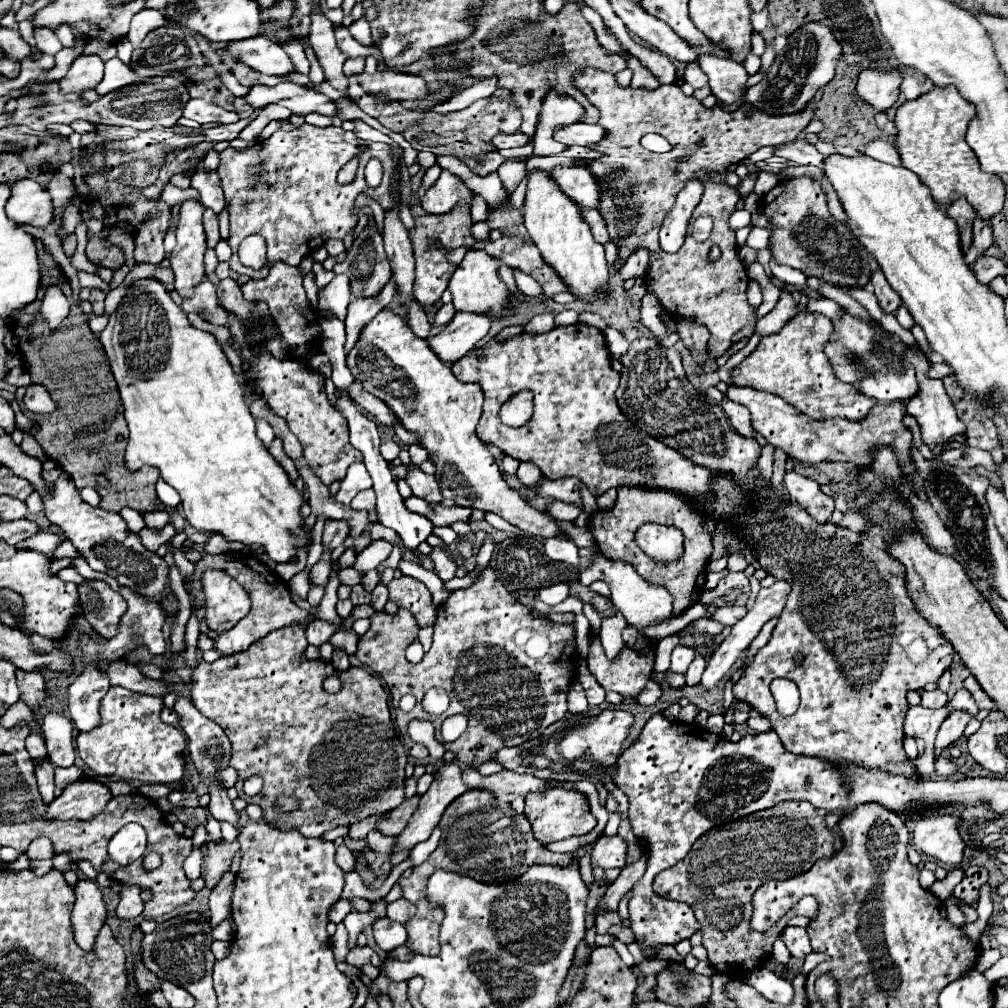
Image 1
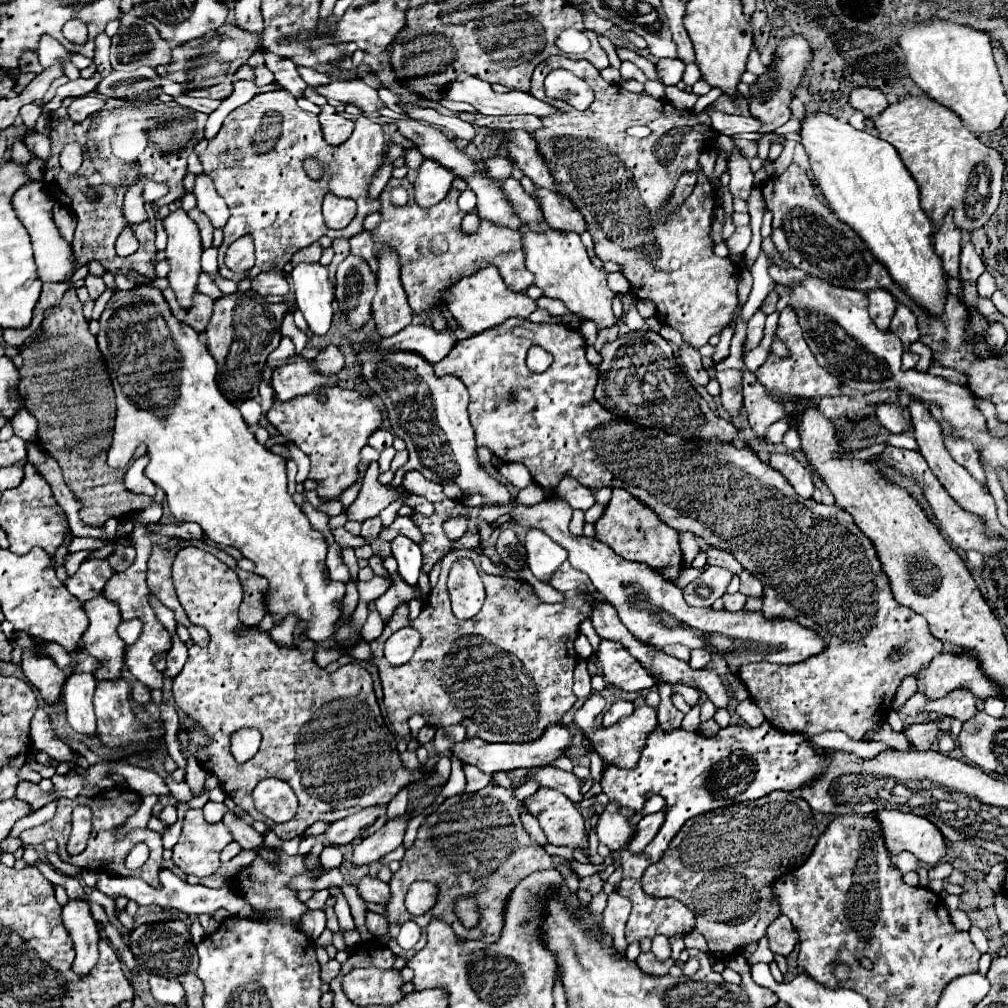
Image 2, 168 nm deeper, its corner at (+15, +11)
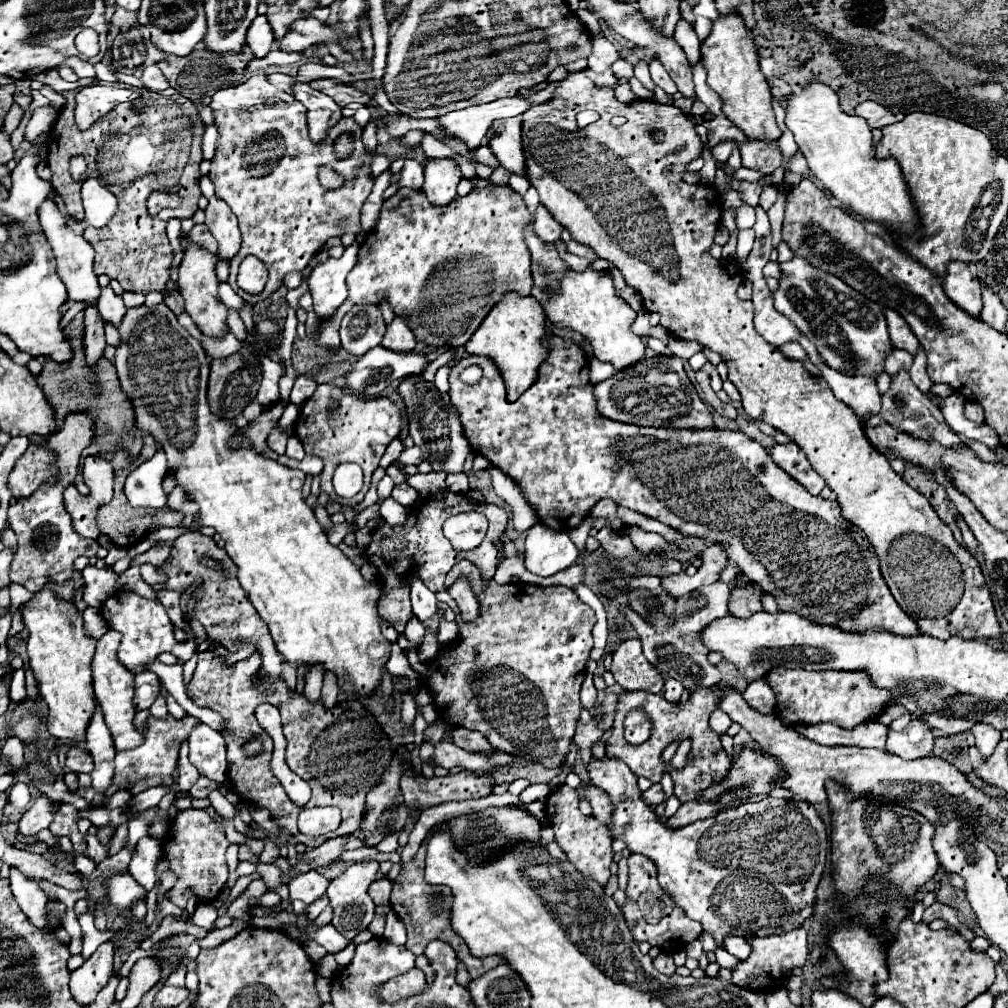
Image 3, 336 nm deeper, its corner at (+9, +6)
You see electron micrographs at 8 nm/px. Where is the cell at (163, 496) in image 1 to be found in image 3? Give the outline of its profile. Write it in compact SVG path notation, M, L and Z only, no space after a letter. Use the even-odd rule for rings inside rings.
M158 450L148 462L130 472L126 480L126 496L132 506L166 506L168 494L162 488L162 480L168 474L166 454Z

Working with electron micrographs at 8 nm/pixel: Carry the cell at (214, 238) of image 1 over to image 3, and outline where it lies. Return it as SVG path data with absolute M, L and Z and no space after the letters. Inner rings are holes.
M196 224L196 226L190 230L188 238L190 238L194 244L202 246L204 250L208 250L208 252L212 252L212 254L216 254L216 242L214 242L212 234L206 230L206 226L204 226L204 224Z

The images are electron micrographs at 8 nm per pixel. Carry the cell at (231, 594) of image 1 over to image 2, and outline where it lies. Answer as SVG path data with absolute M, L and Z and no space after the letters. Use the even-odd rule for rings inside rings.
M180 549L172 565L172 577L178 601L182 603L188 619L210 633L208 647L190 647L186 665L180 675L174 677L174 699L176 705L194 721L188 735L194 735L196 727L200 727L212 739L212 743L198 749L198 763L218 777L220 787L228 793L228 797L252 819L256 819L258 811L252 807L250 795L256 783L266 777L286 781L298 797L298 811L290 821L264 821L280 839L292 839L316 821L336 821L370 805L388 805L388 801L404 785L422 779L420 771L412 773L402 767L396 751L396 739L384 723L372 689L372 677L364 667L358 663L346 663L338 671L326 673L316 665L314 649L302 651L296 645L280 645L268 631L258 627L246 627L246 631L238 635L236 629L240 627L238 609L243 599L242 585L238 575L228 565L204 549ZM242 727L258 729L262 733L262 743L258 753L240 765L232 757L230 737Z

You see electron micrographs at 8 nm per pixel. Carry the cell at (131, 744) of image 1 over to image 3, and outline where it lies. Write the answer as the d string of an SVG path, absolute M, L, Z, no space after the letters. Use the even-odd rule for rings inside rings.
M74 746L74 748L70 748L70 752L66 756L66 768L72 772L78 772L78 774L80 772L90 774L94 770L94 764L92 764L90 754L82 746Z

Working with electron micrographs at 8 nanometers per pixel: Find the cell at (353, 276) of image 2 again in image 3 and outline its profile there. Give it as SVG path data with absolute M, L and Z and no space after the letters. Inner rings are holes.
M354 306L342 320L342 348L352 356L362 356L380 346L386 324L378 306Z

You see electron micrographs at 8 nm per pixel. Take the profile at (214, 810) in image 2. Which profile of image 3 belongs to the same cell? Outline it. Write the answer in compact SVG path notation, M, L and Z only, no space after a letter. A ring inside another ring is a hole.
M212 790L212 792L208 794L208 798L210 798L214 810L216 810L222 818L230 818L230 820L234 818L234 806L224 798L224 794L220 794L220 790Z

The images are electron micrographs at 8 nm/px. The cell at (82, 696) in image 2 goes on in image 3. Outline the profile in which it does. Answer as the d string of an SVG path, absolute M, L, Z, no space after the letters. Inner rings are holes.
M96 710L90 720L88 734L86 734L86 748L94 758L94 772L90 774L92 788L98 794L106 794L106 790L110 788L110 778L114 778L112 760L114 760L116 748L114 748L112 734L110 734L100 710Z

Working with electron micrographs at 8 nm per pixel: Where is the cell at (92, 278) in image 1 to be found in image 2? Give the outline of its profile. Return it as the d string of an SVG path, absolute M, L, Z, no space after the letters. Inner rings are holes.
M88 275L88 277L86 277L86 287L88 287L92 299L98 299L100 293L106 289L102 277L96 277L96 275Z

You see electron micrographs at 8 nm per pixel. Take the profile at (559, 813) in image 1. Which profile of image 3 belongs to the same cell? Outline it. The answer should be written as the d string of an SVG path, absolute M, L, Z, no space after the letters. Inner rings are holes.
M566 784L560 788L554 788L546 800L546 816L550 820L550 826L556 834L558 844L566 852L568 860L574 862L576 868L584 876L594 878L596 882L602 882L602 886L606 886L606 882L610 878L610 864L614 858L610 830L606 824L598 822L594 816L584 816L578 810L578 802L580 802L580 798L578 798L578 792L574 788L570 788Z

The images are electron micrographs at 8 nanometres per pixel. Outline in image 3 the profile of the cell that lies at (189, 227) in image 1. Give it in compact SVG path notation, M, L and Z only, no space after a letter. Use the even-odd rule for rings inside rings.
M182 238L182 242L188 246L184 252L184 260L180 264L180 294L186 302L186 312L190 314L190 318L194 320L194 324L200 328L202 334L212 336L212 338L222 338L224 332L228 332L228 324L226 324L226 316L228 316L228 308L222 304L222 300L218 298L218 276L216 276L216 262L218 258L206 250L200 250L198 246L190 244L188 238Z

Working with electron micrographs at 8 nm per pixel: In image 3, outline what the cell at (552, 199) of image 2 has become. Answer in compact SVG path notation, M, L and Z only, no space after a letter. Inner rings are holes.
M540 204L534 216L534 232L538 232L538 238L542 238L548 244L554 244L556 240L560 240L560 232L564 228L552 218L552 214Z

